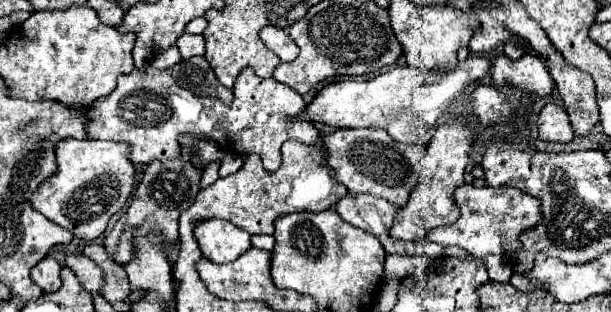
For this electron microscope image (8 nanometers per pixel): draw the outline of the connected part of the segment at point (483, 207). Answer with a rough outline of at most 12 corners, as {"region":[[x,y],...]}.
{"region":[[456,188],[460,218],[428,240],[506,254],[542,218],[518,188]]}

